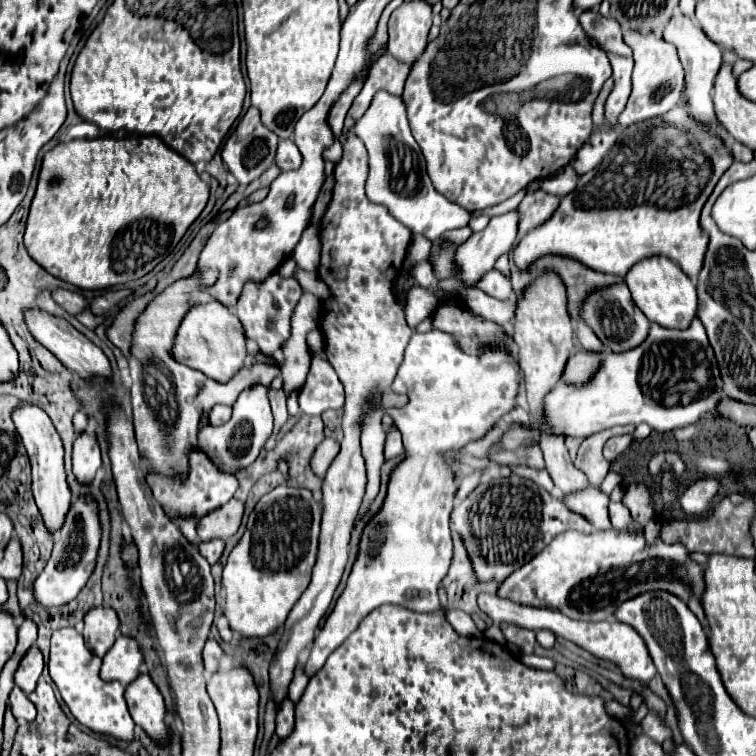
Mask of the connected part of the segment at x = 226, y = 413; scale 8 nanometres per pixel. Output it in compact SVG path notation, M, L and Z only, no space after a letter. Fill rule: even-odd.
M214 406L210 410L210 424L212 426L220 426L220 424L224 424L224 422L230 420L230 414L232 414L230 406Z

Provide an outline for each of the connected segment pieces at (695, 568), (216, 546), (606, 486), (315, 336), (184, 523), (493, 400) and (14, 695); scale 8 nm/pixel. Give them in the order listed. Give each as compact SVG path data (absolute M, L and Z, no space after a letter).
M568 530L558 534L548 548L518 568L498 586L498 596L516 604L560 610L572 620L602 622L614 620L618 604L648 590L668 590L682 600L688 594L700 596L704 582L700 580L700 564L688 560L684 546L668 546L662 540L654 548L646 548L644 536L630 530L608 530L580 534Z
M208 540L208 542L202 542L198 546L198 550L200 550L202 556L206 556L206 560L210 564L216 564L218 558L222 556L222 552L224 552L224 540Z
M610 471L610 474L604 478L604 482L602 482L602 486L600 486L600 490L604 492L604 494L610 494L616 486L620 485L622 481L621 474Z
M310 330L308 332L308 338L306 338L306 344L308 344L308 352L312 354L312 352L316 352L316 354L320 354L322 352L322 348L324 348L324 340L322 340L322 334L320 334L320 330Z
M180 516L178 520L180 520L180 522L178 522L178 528L180 528L182 534L194 544L194 542L196 542L196 520L194 520L194 518L184 518L184 516Z
M426 332L426 334L414 334L408 342L404 362L396 374L396 380L392 382L392 392L396 394L408 394L410 404L402 408L384 408L384 414L390 416L396 424L396 428L402 432L402 440L408 452L408 458L392 472L390 484L388 484L388 496L384 500L384 506L378 516L372 518L372 522L366 526L362 542L360 542L360 554L352 568L352 574L348 578L348 584L338 598L334 610L324 622L324 628L320 636L314 640L310 658L306 662L306 674L312 676L318 672L326 658L356 630L360 620L370 614L380 604L398 604L412 612L438 612L442 610L442 604L438 602L438 584L448 572L450 560L452 560L452 538L450 538L450 512L454 502L454 474L448 464L442 462L440 454L444 450L460 450L470 440L482 438L492 424L500 420L502 414L510 412L516 404L518 394L518 372L516 372L518 356L516 352L484 352L484 356L468 356L456 348L452 336L444 332Z
M12 688L10 692L10 708L18 722L30 722L36 718L36 706L28 700L28 696L20 688Z

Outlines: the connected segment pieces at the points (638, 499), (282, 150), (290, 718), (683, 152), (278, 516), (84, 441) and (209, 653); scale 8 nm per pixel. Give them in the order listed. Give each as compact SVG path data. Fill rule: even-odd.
M634 484L626 490L624 498L622 498L622 504L630 510L632 518L640 524L640 526L646 526L650 520L652 520L652 500L650 500L650 494L648 494L648 488L644 484Z
M284 140L278 144L278 152L276 152L276 164L282 172L288 172L288 170L296 170L302 162L302 156L296 148L296 144L292 140Z
M290 698L282 700L280 710L276 712L276 736L284 738L294 728L294 702Z
M668 114L632 124L618 136L614 148L604 156L604 160L578 178L576 190L562 198L554 216L522 238L514 250L516 266L526 268L532 260L552 252L570 256L592 270L624 278L636 262L652 256L666 256L678 262L684 274L694 280L708 248L708 234L700 228L700 212L730 164L730 148L720 148L716 140L704 140L688 120Z
M276 486L254 506L252 524L234 546L224 566L226 616L230 628L242 636L266 636L280 628L288 612L310 584L318 554L322 504L306 488Z
M80 432L74 442L74 452L72 452L72 464L74 464L74 474L80 482L90 482L100 468L100 446L96 440L94 432Z
M210 638L204 646L204 652L202 652L202 658L204 658L204 668L208 674L214 674L220 670L220 658L222 658L222 648L218 646L218 642L214 638Z

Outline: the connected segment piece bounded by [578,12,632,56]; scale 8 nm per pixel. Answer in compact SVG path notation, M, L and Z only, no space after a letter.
M582 12L578 20L586 36L596 40L606 54L620 54L620 56L632 54L632 50L622 40L620 26L614 20L602 18L600 12Z

